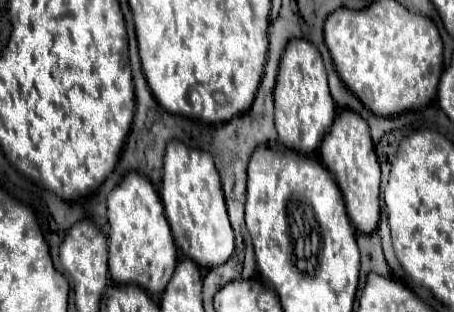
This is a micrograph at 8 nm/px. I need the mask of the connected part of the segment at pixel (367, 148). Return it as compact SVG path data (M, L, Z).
M341 109L333 121L333 127L325 135L321 147L321 161L333 173L347 205L349 219L363 233L373 233L379 223L379 185L381 167L375 155L375 145L369 135L369 127L361 115L351 109Z

